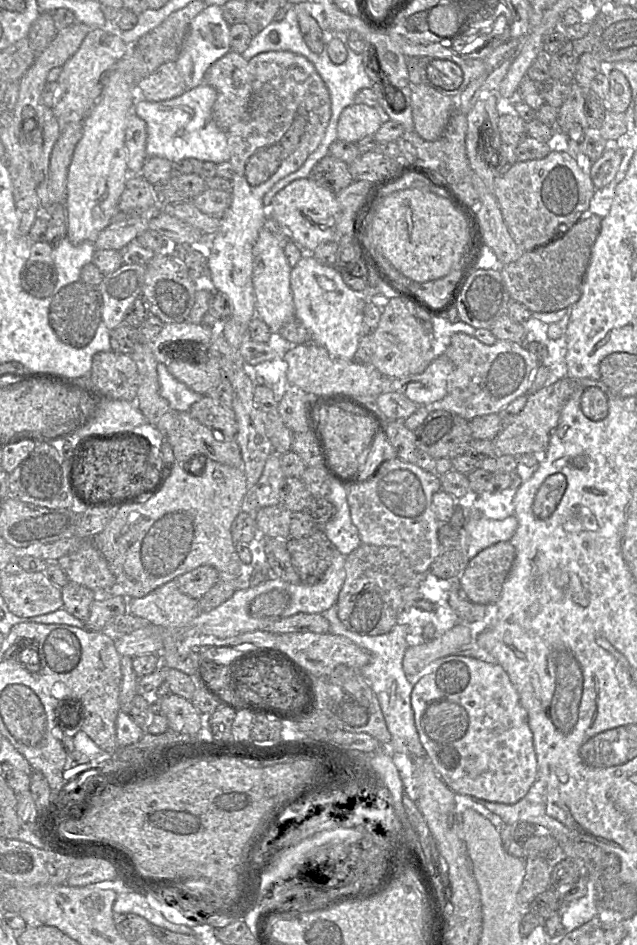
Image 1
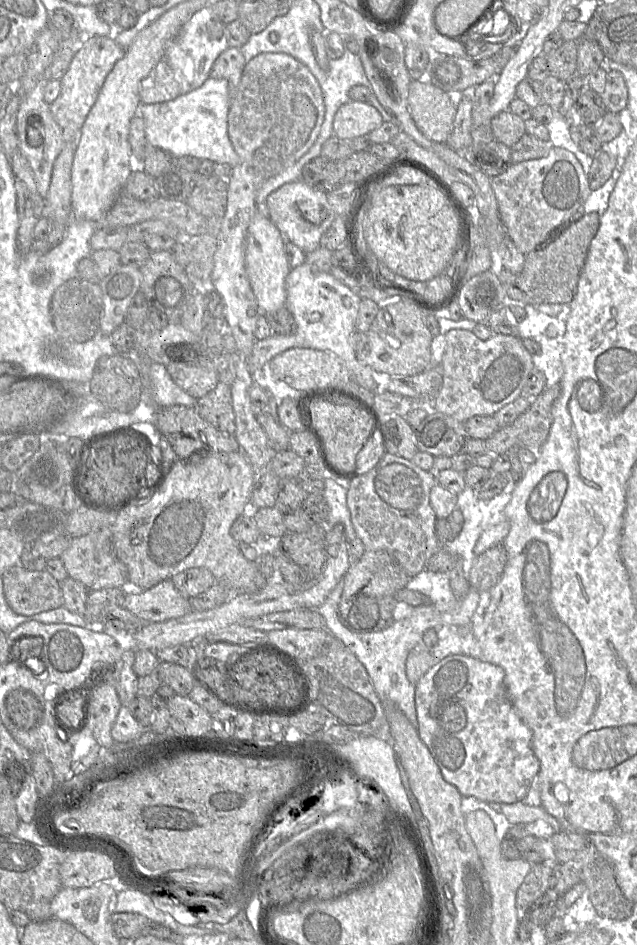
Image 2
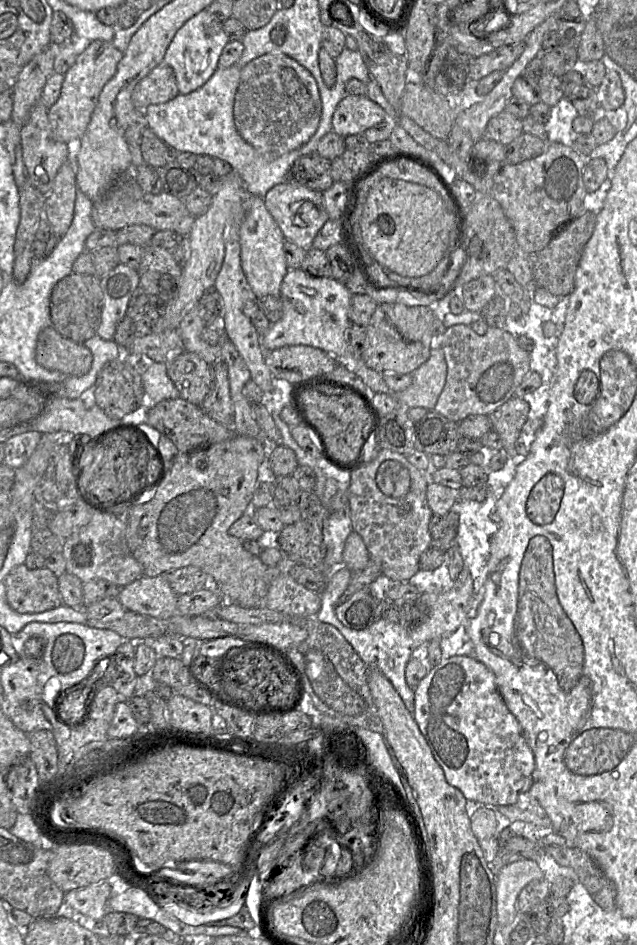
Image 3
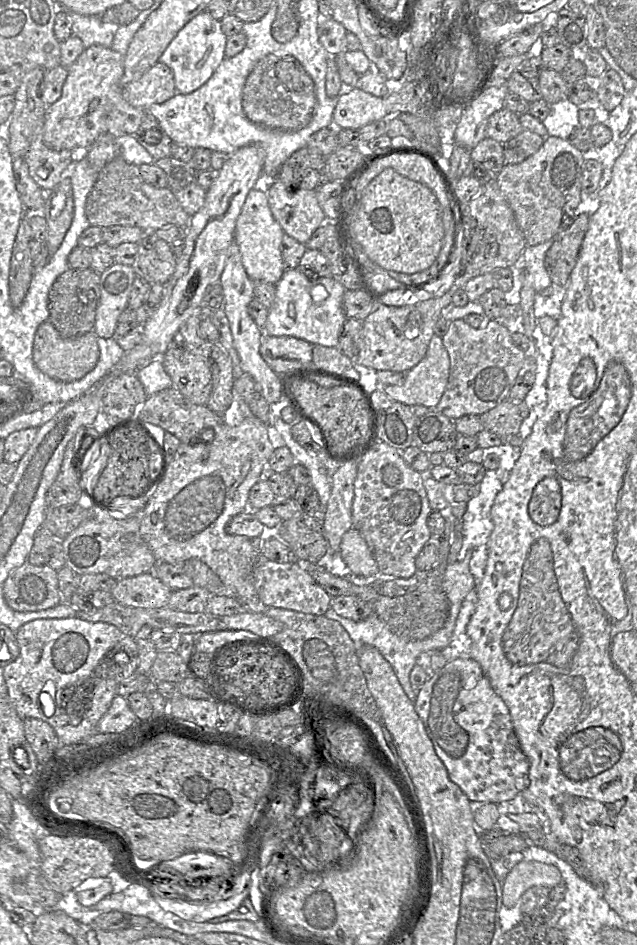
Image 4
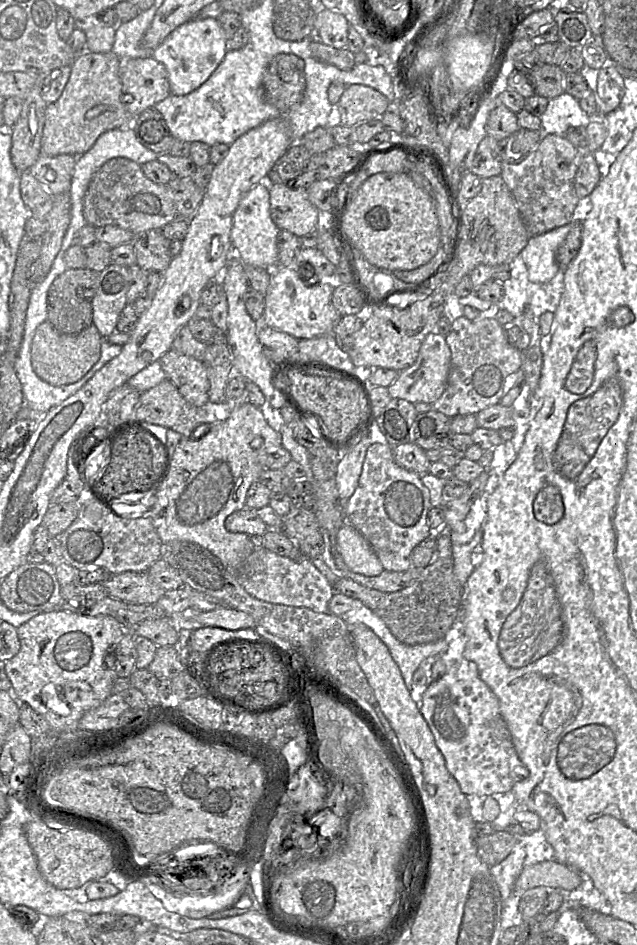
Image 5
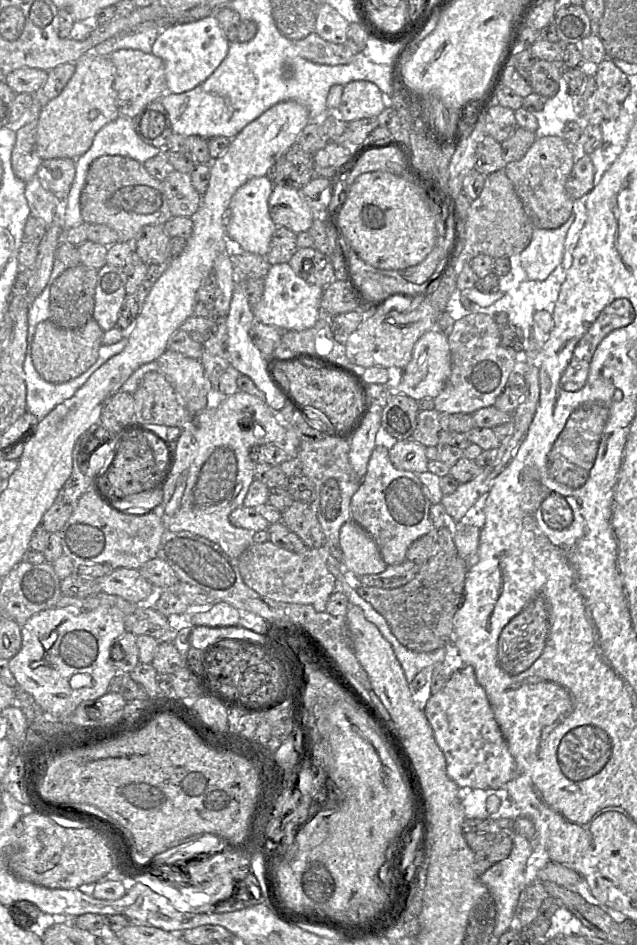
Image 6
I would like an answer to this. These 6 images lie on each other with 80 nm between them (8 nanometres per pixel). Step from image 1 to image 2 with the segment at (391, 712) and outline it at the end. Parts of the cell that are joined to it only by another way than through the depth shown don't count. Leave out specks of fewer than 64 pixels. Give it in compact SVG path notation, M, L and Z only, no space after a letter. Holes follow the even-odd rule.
M343 579L329 593L325 602L318 607L317 611L324 619L324 628L333 636L340 639L344 645L357 657L366 668L373 686L382 700L393 701L406 715L409 721L418 731L418 719L415 704L416 685L411 683L406 674L406 659L408 654L422 640L426 630L450 626L470 626L474 621L476 609L479 605L479 592L470 588L467 595L458 602L451 611L439 612L434 605L414 607L413 613L402 620L395 621L385 630L371 633L356 633L345 627L338 614L338 606L343 592Z

